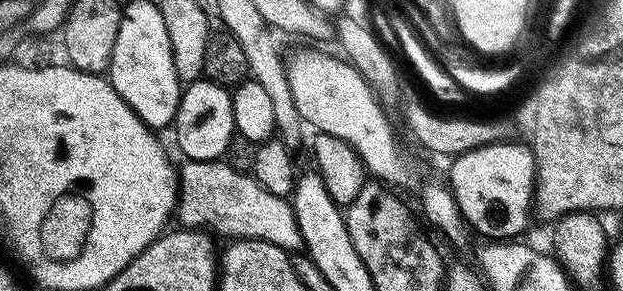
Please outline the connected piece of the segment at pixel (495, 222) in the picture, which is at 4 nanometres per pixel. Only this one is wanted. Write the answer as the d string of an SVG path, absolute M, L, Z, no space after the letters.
M504 140L493 142L458 155L451 166L451 182L449 189L459 205L462 219L471 224L472 228L484 234L487 240L515 240L533 218L533 199L535 196L535 151L530 145Z

